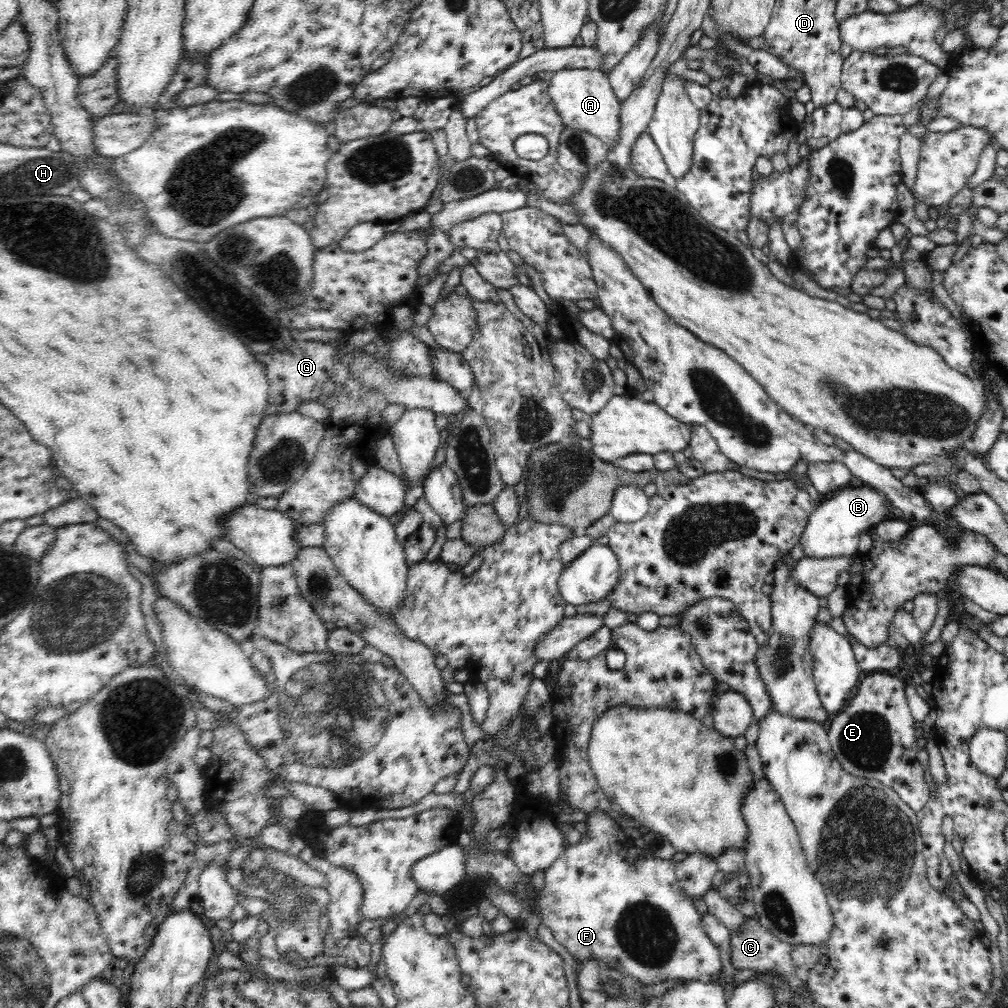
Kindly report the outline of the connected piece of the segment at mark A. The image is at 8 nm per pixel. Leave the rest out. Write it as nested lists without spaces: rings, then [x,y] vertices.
[[[569,68],[549,74],[549,92],[564,126],[576,127],[594,134],[610,148],[617,137],[620,103],[616,101],[608,77],[602,70]]]

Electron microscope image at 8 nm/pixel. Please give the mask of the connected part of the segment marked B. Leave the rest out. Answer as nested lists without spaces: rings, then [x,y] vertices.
[[[858,481],[842,488],[838,494],[824,503],[818,503],[816,511],[810,516],[808,525],[800,538],[805,554],[808,557],[826,558],[831,556],[852,555],[858,551],[858,538],[864,532],[870,532],[880,522],[892,517],[894,506],[891,506],[886,494],[874,486],[861,484]]]

